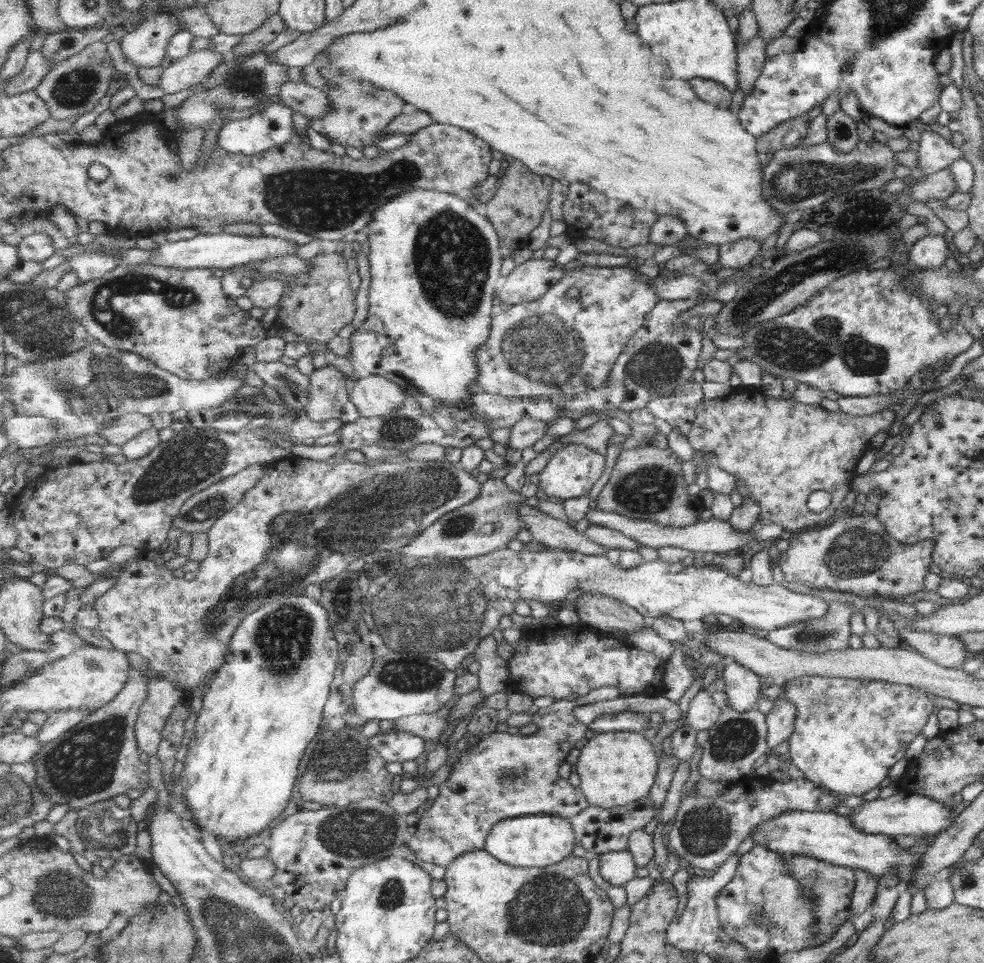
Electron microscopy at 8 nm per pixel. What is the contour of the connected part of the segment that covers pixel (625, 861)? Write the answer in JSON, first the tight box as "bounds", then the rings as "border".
{"bounds":[599,849,637,887],"border":[[[629,849],[611,853],[601,853],[599,856],[599,872],[613,887],[624,887],[637,876],[637,863]]]}

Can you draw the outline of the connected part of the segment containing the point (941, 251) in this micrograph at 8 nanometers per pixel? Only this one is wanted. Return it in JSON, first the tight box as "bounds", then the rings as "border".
{"bounds":[909,234,947,269],"border":[[[926,234],[910,247],[909,265],[918,269],[937,269],[944,264],[947,244],[942,235]]]}

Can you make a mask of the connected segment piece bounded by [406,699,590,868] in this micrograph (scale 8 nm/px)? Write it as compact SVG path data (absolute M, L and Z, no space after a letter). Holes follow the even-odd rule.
M556 700L548 707L532 711L532 722L539 729L530 735L516 731L492 732L480 736L479 742L469 752L461 751L459 761L453 764L453 771L445 782L440 784L438 797L424 812L420 812L416 832L409 836L406 844L421 862L431 862L447 868L458 856L485 849L492 829L503 820L525 815L549 815L571 819L585 811L590 802L579 787L571 786L568 780L561 779L559 768L565 763L569 752L577 749L576 742L587 736L588 725L575 718L577 704L571 700ZM505 773L514 773L515 778L503 780Z

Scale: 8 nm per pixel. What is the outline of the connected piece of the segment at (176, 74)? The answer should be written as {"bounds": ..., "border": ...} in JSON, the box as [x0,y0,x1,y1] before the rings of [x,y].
{"bounds":[159,50,225,94],"border":[[[215,50],[193,51],[179,60],[172,61],[168,68],[162,70],[159,87],[165,94],[187,90],[206,80],[225,58],[225,54],[217,54]]]}

